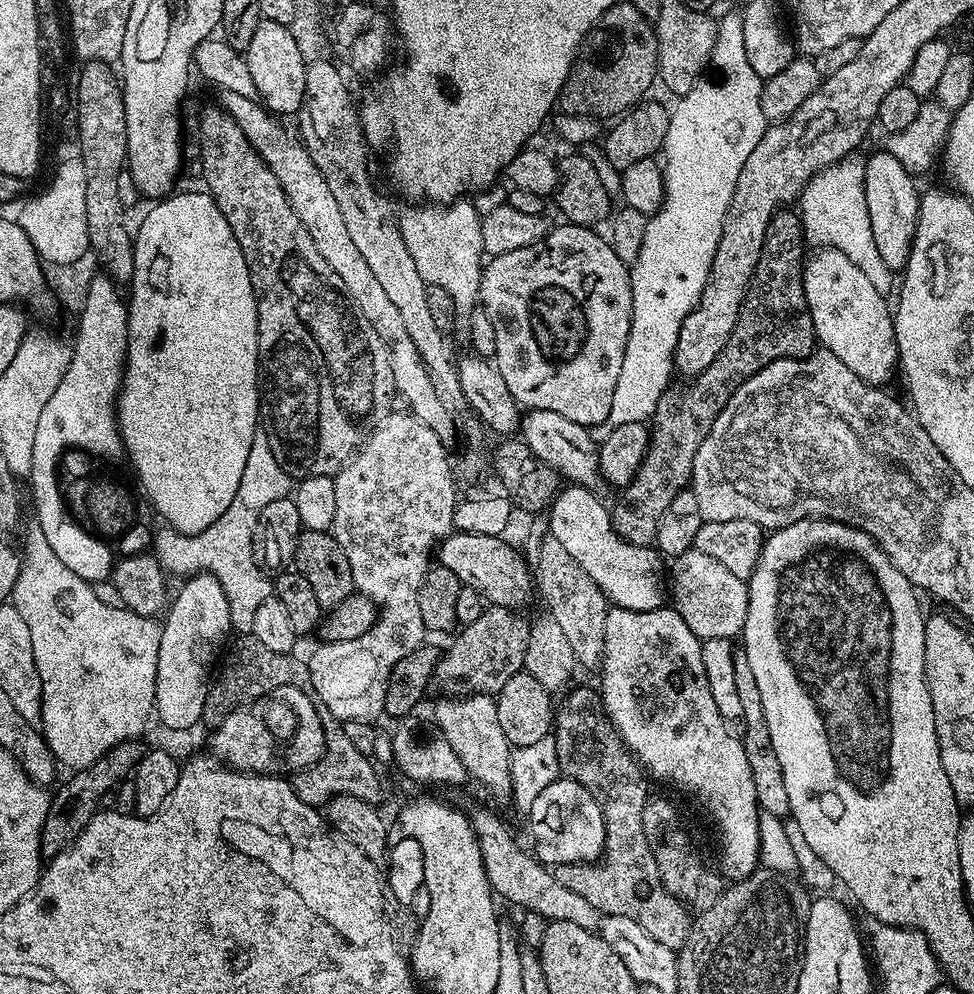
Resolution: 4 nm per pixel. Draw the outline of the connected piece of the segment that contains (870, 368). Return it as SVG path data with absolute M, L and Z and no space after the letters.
M822 248L815 253L817 256L809 255L804 266L804 293L806 294L806 302L810 310L810 318L816 327L816 339L827 351L832 352L846 366L850 366L850 370L854 370L854 374L858 374L860 380L873 386L887 385L887 380L891 378L892 371L895 373L898 368L900 355L896 349L896 321L894 319L893 309L887 304L885 293L874 290L874 282L870 282L870 278L866 278L866 274L862 274L862 270L858 270L858 266L854 266L854 262L850 262L850 258L846 258L846 254L842 254L837 248Z

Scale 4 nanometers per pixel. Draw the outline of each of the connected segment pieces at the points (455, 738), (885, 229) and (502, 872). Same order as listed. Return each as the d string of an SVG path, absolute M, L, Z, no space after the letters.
M468 694L463 698L440 698L436 704L436 724L442 737L461 759L467 775L476 779L486 791L498 799L507 801L512 794L511 756L512 745L508 744L498 722L498 710L491 696Z
M880 150L865 159L863 184L870 213L870 230L873 231L878 254L888 269L903 271L912 249L914 230L917 229L921 197L920 190L915 186L917 183L898 158L894 158L887 150Z
M476 808L470 812L472 829L478 838L478 846L482 850L486 878L490 882L493 893L501 901L509 900L517 904L524 912L534 912L546 921L574 922L583 928L599 929L602 913L594 910L586 898L573 894L567 886L558 883L558 878L545 865L536 859L531 851L523 852L512 832L488 808Z

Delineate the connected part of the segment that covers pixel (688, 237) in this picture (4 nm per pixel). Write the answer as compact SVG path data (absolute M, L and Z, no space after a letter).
M739 15L728 16L719 21L716 41L712 51L709 78L701 78L688 92L679 97L674 111L668 118L668 129L662 149L664 170L664 206L656 211L646 226L646 238L638 258L630 265L632 274L632 321L626 350L622 358L622 374L618 374L618 386L614 386L614 402L610 402L607 421L597 424L594 435L597 441L605 440L612 428L626 426L626 422L648 422L655 417L656 407L662 394L673 383L674 357L678 346L678 334L682 322L696 308L702 290L722 238L722 226L726 210L734 198L734 186L738 186L738 174L746 166L754 146L762 142L770 121L764 116L760 96L764 84L758 74L750 68L743 50L742 20Z

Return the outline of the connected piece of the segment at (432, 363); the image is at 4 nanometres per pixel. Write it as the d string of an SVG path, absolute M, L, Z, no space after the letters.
M307 61L306 94L302 98L299 120L299 139L310 154L314 166L318 166L322 178L326 178L326 186L330 186L330 191L334 193L338 211L346 222L346 231L350 233L355 248L362 253L362 258L366 258L370 271L386 290L390 302L394 302L406 325L406 334L410 334L421 362L440 389L440 395L445 401L452 402L452 399L460 396L457 353L452 353L452 344L448 341L451 339L440 332L438 326L434 326L426 303L428 285L418 274L418 266L414 266L410 250L406 250L406 242L394 212L392 216L391 202L376 189L372 181L372 168L368 165L370 149L360 124L357 105L352 105L352 96L348 93L343 74L330 61Z

